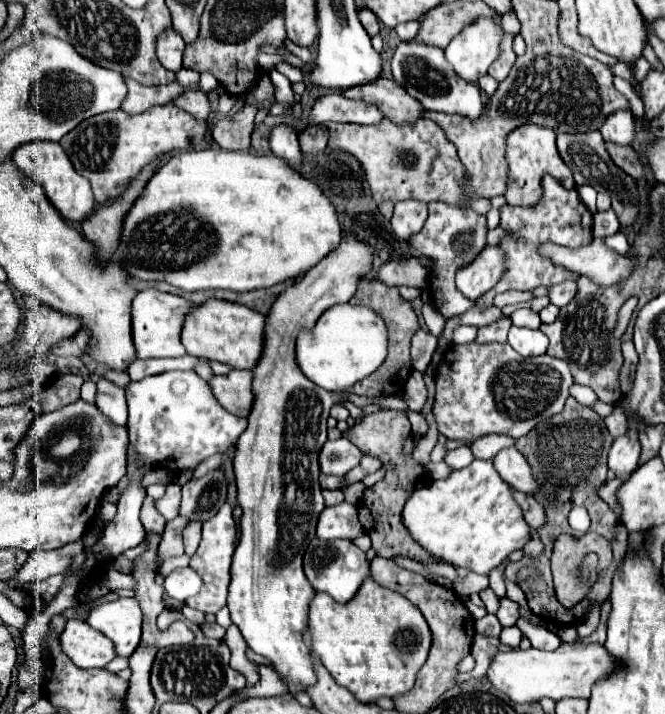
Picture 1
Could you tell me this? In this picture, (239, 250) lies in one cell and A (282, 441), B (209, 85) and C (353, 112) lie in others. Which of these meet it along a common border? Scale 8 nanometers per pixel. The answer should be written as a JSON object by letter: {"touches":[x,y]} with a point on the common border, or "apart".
{"A":{"touches":[323,256]},"B":"apart","C":"apart"}

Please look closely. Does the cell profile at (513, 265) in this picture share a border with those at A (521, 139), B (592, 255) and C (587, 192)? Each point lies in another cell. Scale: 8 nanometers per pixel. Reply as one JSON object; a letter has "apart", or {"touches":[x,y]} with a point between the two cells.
{"A":{"touches":[541,190]},"B":{"touches":[564,246]},"C":{"touches":[583,202]}}

